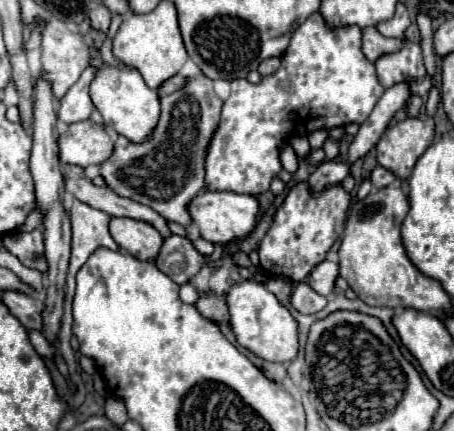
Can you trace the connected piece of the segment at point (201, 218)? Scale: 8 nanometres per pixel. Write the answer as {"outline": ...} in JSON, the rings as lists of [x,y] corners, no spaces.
{"outline":[[[200,192],[190,202],[190,216],[194,224],[198,226],[202,238],[206,238],[212,244],[228,244],[230,240],[250,236],[258,226],[258,214],[260,214],[260,202],[256,196],[248,196],[248,194]]]}

